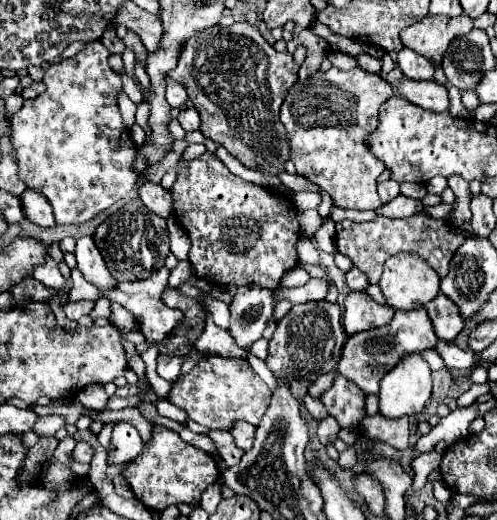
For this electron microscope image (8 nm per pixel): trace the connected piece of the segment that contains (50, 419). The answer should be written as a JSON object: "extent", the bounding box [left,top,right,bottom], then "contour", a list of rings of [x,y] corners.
{"extent":[33,415,65,437],"contour":[[[47,415],[47,417],[41,417],[37,423],[35,423],[35,427],[33,427],[33,431],[37,433],[37,435],[47,435],[47,437],[51,437],[55,431],[59,431],[61,427],[65,427],[65,417],[61,417],[61,415]]]}

